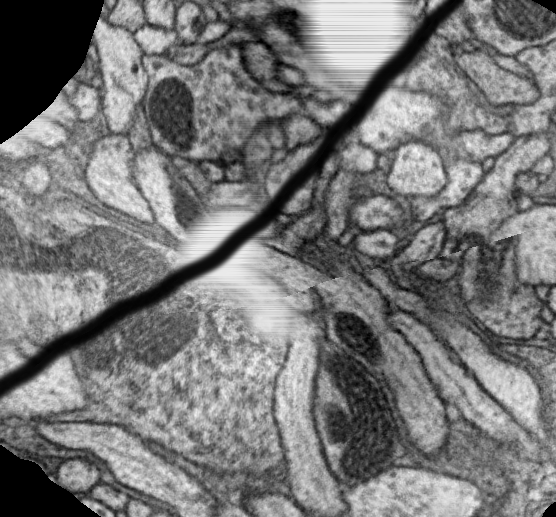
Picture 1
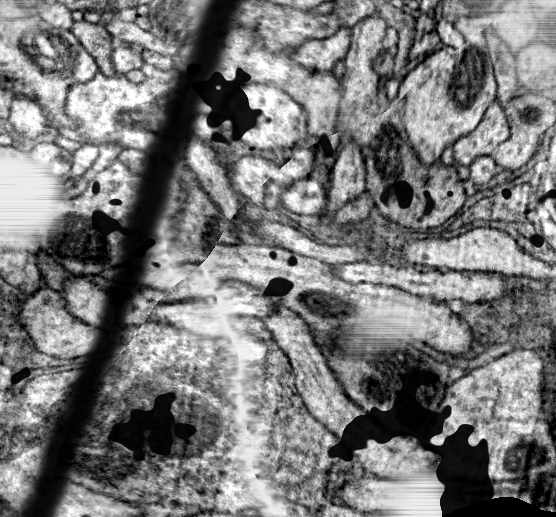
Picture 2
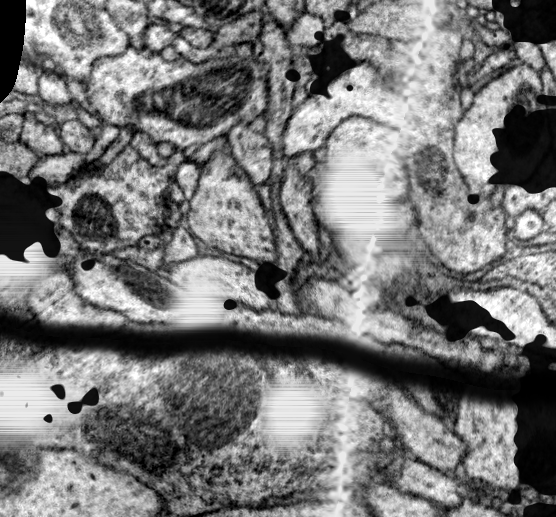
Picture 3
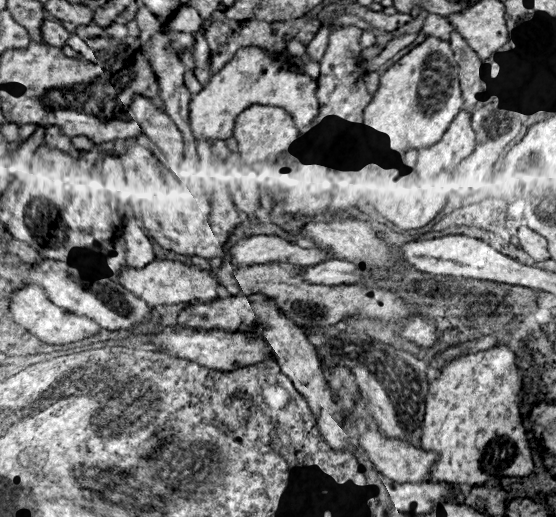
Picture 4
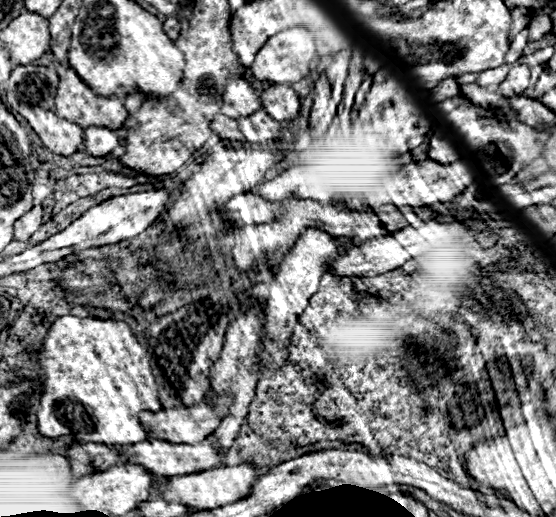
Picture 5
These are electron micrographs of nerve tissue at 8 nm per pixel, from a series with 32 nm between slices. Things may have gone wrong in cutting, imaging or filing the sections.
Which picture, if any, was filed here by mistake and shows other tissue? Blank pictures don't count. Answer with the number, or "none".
none

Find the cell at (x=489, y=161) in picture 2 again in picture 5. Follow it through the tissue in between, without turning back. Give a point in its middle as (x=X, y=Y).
(x=98, y=142)

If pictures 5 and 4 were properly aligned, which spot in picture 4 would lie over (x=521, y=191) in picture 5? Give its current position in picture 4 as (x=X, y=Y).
(x=33, y=268)

